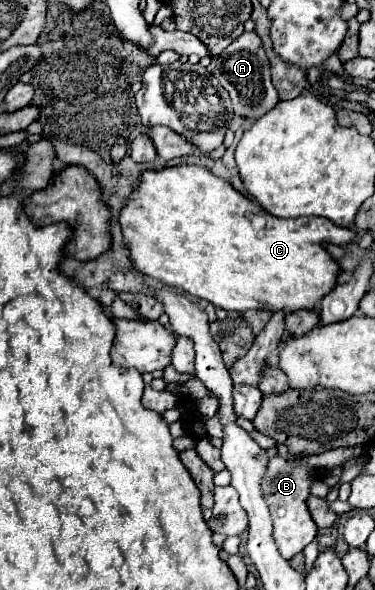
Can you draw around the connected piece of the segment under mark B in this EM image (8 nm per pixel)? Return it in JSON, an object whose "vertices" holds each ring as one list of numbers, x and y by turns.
{"vertices":[[274,456,268,460,268,468,264,472,264,480,262,480,262,490,264,490,264,500,270,508,270,516,272,516,272,526,274,526,274,540,278,546,278,552,288,560,294,554,302,552,306,544,310,544,316,534,318,534,318,526,314,524,306,500,310,496,310,486,312,482,318,478,316,470,310,466,304,466,302,460,306,456,294,456,294,458,282,458,282,456]]}

